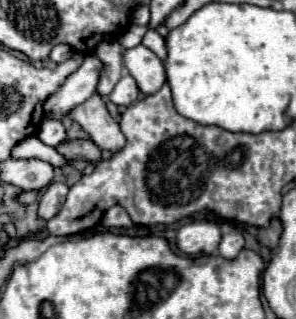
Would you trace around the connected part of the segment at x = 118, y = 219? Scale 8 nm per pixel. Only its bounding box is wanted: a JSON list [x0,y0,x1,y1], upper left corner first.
[101,204,133,228]

